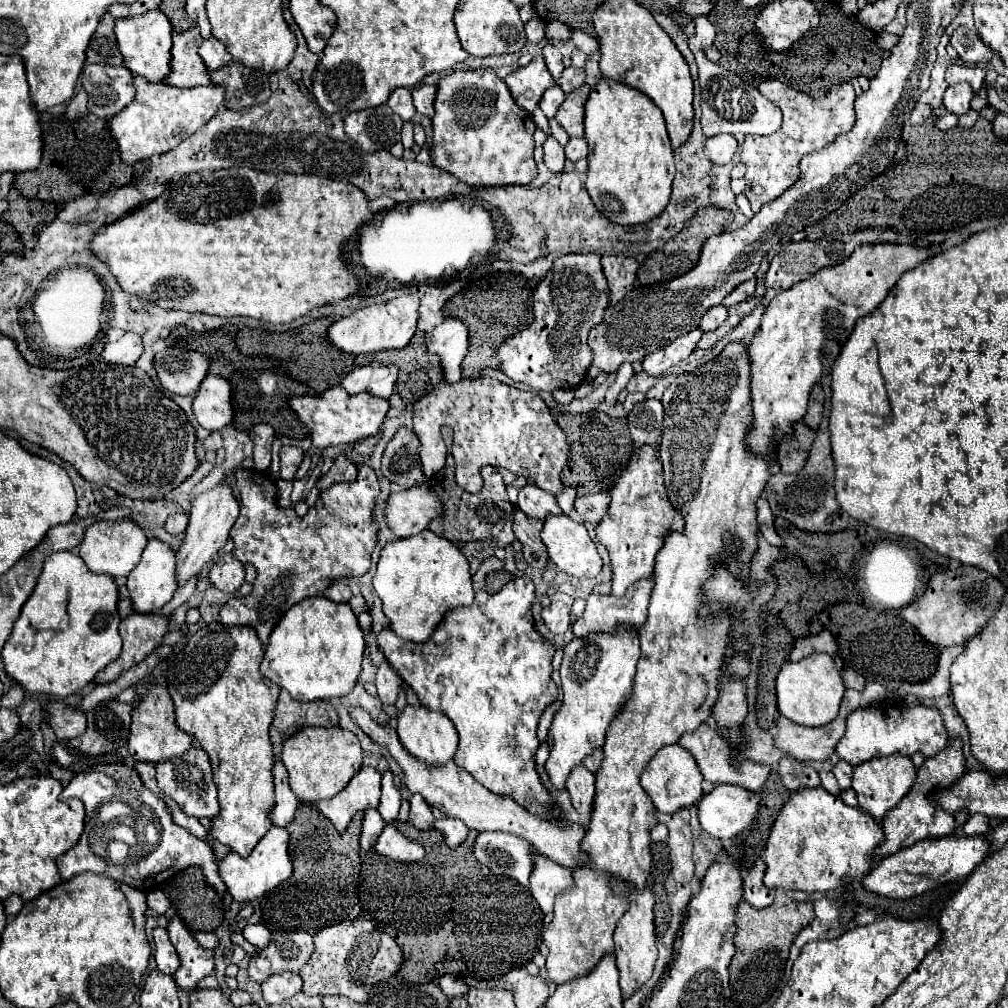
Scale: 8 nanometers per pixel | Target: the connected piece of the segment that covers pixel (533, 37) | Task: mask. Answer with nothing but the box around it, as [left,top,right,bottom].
[525,17,545,45]

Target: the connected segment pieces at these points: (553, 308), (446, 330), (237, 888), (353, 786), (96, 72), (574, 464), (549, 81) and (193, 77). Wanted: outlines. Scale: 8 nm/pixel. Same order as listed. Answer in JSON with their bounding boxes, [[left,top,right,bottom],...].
[[497,255,609,391],[427,317,467,383],[219,827,293,903],[313,767,381,833],[81,65,135,117],[557,411,633,495],[505,57,555,113],[163,29,211,87]]

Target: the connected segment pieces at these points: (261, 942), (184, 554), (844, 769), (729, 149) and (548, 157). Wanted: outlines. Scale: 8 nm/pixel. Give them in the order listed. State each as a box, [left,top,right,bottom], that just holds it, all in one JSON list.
[[245,925,271,947],[177,483,239,585],[833,761,853,789],[705,135,737,165],[543,135,565,173]]

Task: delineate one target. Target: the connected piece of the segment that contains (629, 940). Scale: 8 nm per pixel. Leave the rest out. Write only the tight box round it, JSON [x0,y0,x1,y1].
[615,889,657,1001]

